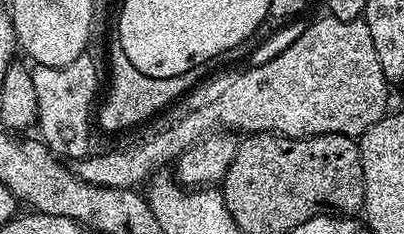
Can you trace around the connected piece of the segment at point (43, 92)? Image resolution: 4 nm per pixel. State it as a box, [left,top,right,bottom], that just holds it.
[30,54,98,158]

